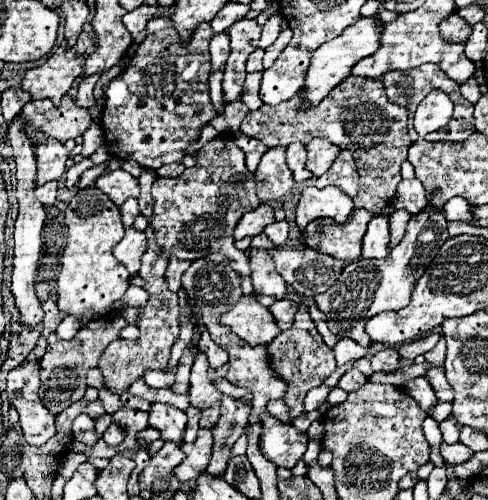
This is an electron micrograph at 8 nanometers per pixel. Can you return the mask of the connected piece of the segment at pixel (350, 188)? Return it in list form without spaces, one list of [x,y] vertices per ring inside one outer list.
[[[343,149],[339,153],[333,167],[325,175],[317,177],[315,185],[321,189],[333,185],[333,187],[339,187],[341,191],[345,191],[345,195],[349,195],[349,197],[357,195],[357,167],[355,167],[355,161],[353,161],[353,155],[349,153],[349,149]]]

